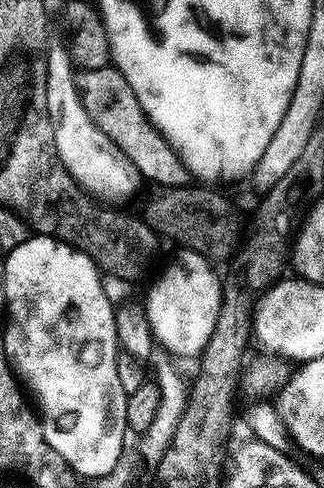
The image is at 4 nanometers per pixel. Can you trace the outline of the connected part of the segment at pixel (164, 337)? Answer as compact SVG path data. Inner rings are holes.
M185 247L176 252L174 260L151 288L144 313L155 341L161 343L169 355L196 358L216 331L222 284L210 270L207 257Z

